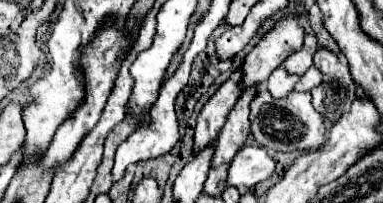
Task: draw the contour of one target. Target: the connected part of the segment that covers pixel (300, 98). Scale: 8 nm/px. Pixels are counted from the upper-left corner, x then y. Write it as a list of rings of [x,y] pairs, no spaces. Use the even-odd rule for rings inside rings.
[[[311,67],[299,79],[299,83],[295,85],[295,91],[283,99],[271,97],[271,93],[265,87],[259,89],[255,99],[251,101],[251,117],[249,117],[251,133],[253,133],[255,141],[265,149],[273,149],[273,151],[281,151],[281,153],[319,149],[325,143],[325,133],[327,133],[327,129],[323,125],[323,117],[311,105],[311,93],[297,93],[297,91],[311,91],[321,81],[323,81],[323,77],[321,77],[319,69]]]

